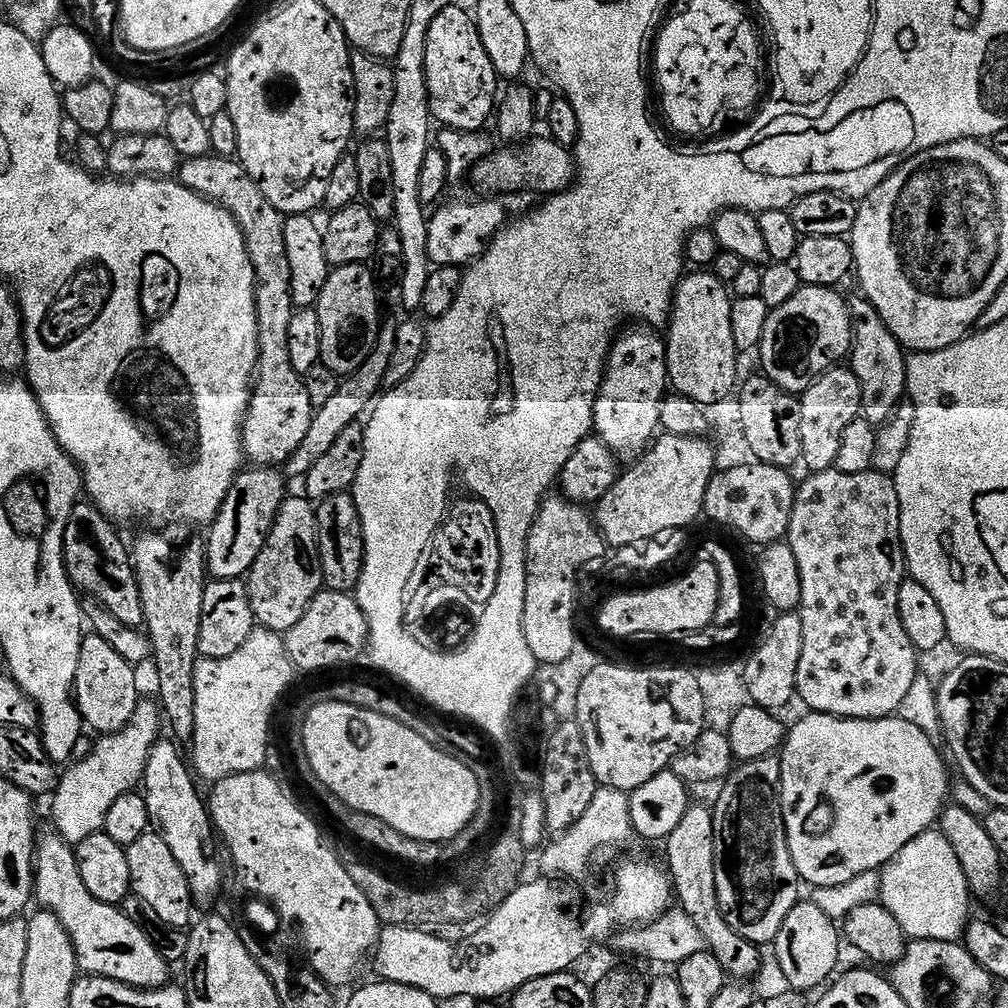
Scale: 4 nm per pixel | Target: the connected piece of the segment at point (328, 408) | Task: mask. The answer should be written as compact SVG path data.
M388 329L379 335L372 353L369 353L355 372L351 373L347 380L338 390L338 394L330 397L317 413L313 415L310 433L306 434L301 446L290 459L286 460L282 471L287 481L292 480L303 481L307 479L310 470L313 469L314 463L319 458L331 455L336 442L340 436L352 425L356 418L367 411L371 400L379 393L383 387L386 370L392 361L393 350L396 348L396 332L395 329Z

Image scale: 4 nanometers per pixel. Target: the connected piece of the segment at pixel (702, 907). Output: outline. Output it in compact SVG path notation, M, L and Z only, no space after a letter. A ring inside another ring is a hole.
M689 807L687 814L679 822L677 829L666 839L668 845L668 866L672 870L671 879L674 888L680 891L680 898L684 902L684 908L694 916L696 928L704 935L704 940L712 955L718 958L725 973L729 977L755 976L760 965L761 951L757 945L737 934L735 927L720 914L718 904L718 877L716 875L716 847L714 847L714 826L712 825L712 813L706 807Z

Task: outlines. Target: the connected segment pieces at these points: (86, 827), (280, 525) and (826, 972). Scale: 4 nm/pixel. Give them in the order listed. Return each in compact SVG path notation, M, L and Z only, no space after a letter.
M141 702L127 728L115 734L101 735L92 757L74 765L61 780L59 777L54 788L56 802L52 808L56 811L55 829L65 842L75 846L81 844L91 832L101 831L106 814L115 800L123 792L133 791L143 781L148 750L161 735L160 724L162 726L157 705Z
M285 497L264 537L264 548L247 569L246 592L257 604L256 618L259 625L267 631L288 633L304 620L313 598L321 591L322 576L317 571L316 513L315 505L307 497Z
M813 902L797 903L785 918L774 941L774 955L778 962L782 962L789 989L803 994L810 994L815 988L823 989L833 979L832 971L840 960L840 940L842 944L842 932L837 921Z

